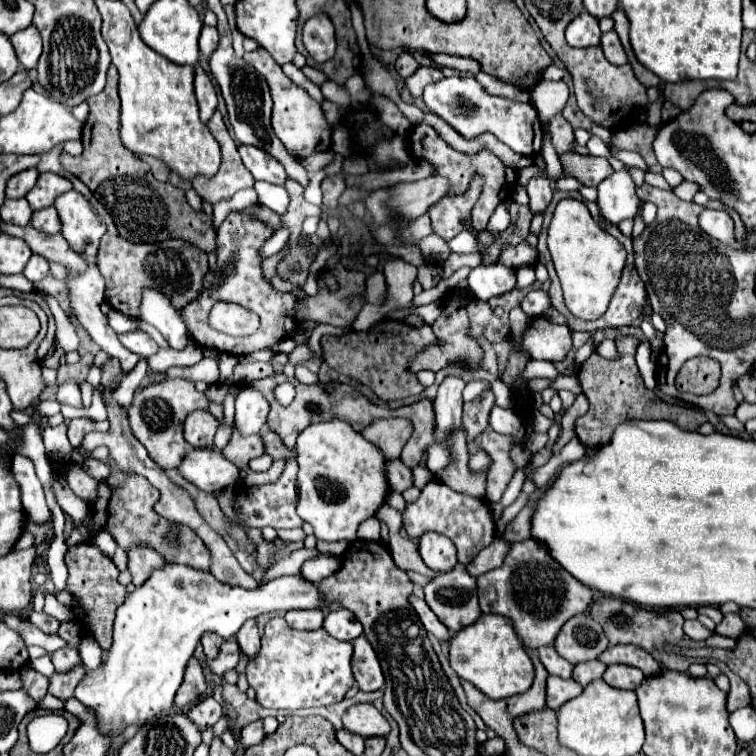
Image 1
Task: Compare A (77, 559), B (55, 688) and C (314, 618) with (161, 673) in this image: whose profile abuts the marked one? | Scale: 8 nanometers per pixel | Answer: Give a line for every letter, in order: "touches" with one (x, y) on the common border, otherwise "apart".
A: touches (111, 638)
B: touches (78, 683)
C: touches (304, 609)

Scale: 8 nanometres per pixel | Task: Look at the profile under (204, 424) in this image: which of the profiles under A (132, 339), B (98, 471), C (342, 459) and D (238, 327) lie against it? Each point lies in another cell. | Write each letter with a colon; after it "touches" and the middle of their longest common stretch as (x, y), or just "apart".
A: apart
B: apart
C: apart
D: apart

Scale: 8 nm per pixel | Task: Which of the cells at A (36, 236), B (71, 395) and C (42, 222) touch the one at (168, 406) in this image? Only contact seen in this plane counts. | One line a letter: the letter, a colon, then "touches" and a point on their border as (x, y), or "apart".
A: apart
B: apart
C: apart

